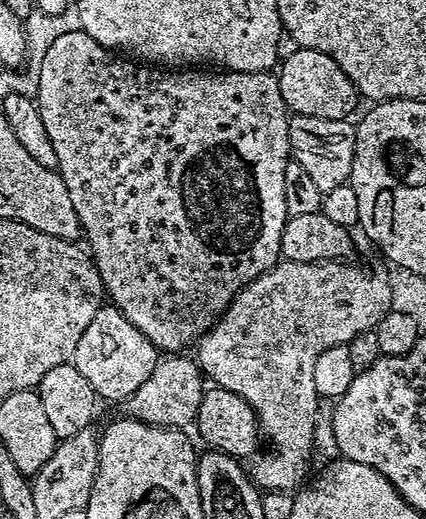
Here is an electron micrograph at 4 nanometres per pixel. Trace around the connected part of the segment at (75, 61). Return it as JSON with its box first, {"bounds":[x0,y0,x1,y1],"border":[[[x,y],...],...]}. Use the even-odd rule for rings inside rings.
{"bounds":[35,27,291,355],"border":[[[70,27],[63,35],[59,35],[54,41],[50,41],[40,54],[41,66],[37,69],[37,93],[35,100],[37,110],[43,119],[43,127],[47,127],[47,136],[51,138],[51,143],[55,147],[55,159],[57,160],[57,172],[61,174],[63,183],[67,183],[67,195],[71,195],[71,203],[75,207],[75,215],[79,215],[79,223],[83,234],[84,244],[87,252],[93,258],[93,265],[99,271],[99,275],[105,284],[106,298],[115,308],[118,309],[131,323],[139,329],[151,341],[158,351],[165,355],[177,355],[194,344],[206,331],[217,324],[220,316],[224,313],[230,303],[236,297],[237,292],[243,287],[247,287],[259,275],[263,275],[273,265],[277,264],[281,257],[281,240],[283,239],[283,227],[287,220],[285,211],[285,200],[283,199],[283,179],[282,173],[285,172],[287,163],[291,160],[289,152],[289,118],[291,116],[283,103],[283,95],[279,91],[279,83],[272,72],[264,73],[234,73],[228,71],[209,71],[213,73],[195,73],[199,71],[170,71],[165,67],[154,67],[149,63],[138,63],[120,52],[101,46],[91,39],[80,27]]]}

